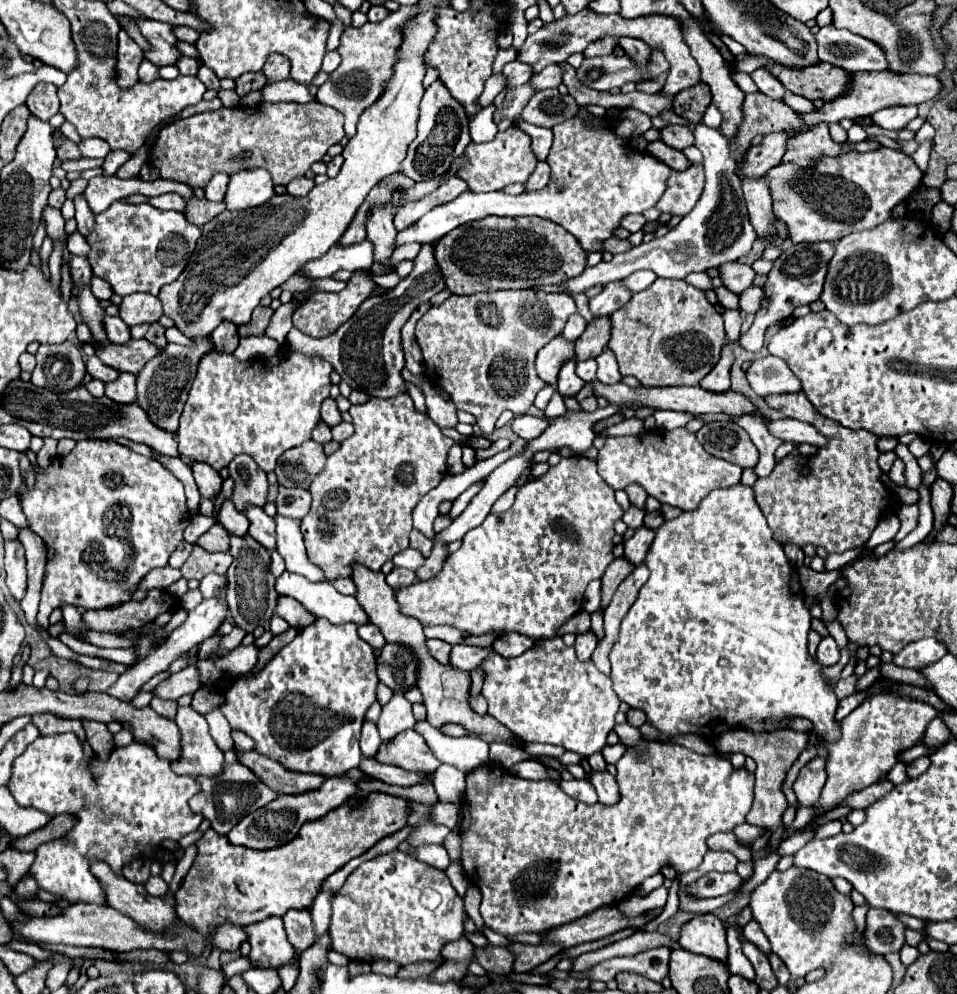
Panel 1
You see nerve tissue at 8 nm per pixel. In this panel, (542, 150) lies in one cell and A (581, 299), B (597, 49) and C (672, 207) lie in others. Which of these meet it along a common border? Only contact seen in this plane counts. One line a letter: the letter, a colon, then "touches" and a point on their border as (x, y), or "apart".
A: apart
B: apart
C: apart

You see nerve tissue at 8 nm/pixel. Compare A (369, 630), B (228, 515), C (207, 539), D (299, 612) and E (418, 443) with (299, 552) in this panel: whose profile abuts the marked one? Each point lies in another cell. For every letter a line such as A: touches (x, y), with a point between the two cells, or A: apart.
A: apart
B: apart
C: apart
D: apart
E: touches (308, 553)

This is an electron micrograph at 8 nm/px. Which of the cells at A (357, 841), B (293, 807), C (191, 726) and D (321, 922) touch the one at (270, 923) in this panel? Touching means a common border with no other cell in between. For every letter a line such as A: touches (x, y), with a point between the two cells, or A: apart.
A: touches (262, 919)
B: apart
C: apart
D: apart

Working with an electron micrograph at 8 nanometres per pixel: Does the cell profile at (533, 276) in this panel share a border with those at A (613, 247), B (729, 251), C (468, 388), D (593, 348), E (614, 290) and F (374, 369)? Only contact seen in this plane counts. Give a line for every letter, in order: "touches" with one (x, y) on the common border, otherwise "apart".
A: apart
B: touches (574, 276)
C: touches (492, 290)
D: apart
E: apart
F: touches (438, 266)

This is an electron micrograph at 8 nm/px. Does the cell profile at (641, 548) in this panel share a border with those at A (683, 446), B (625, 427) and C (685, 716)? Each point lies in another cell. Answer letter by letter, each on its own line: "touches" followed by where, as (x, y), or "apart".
A: apart
B: apart
C: touches (649, 546)

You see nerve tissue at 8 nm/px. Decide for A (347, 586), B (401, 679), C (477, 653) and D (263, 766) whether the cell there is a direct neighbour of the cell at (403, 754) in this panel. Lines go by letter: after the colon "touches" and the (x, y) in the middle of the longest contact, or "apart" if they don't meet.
A: apart
B: apart
C: apart
D: apart

